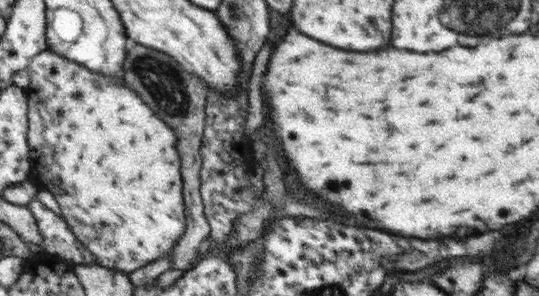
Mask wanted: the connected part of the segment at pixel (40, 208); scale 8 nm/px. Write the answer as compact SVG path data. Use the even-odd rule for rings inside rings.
M39 197L26 205L38 218L46 236L44 247L50 254L69 259L79 265L99 265L96 254L75 234L65 218L51 210Z

